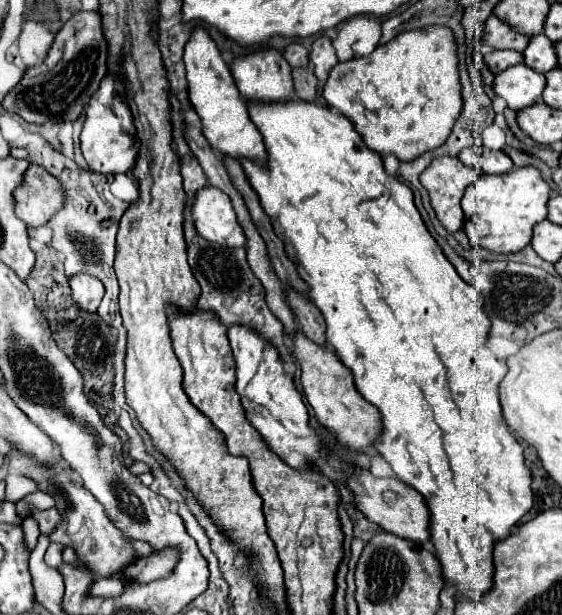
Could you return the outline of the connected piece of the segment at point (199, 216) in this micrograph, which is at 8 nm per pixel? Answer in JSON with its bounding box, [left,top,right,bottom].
[191,185,245,249]

